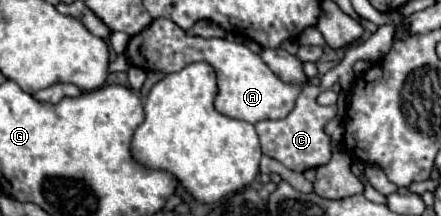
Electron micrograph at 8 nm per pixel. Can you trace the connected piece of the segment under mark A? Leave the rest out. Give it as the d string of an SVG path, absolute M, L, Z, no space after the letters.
M154 19L144 31L130 37L126 57L134 67L142 67L144 71L160 71L164 75L176 73L186 65L198 61L212 65L218 79L218 95L214 99L216 111L248 123L286 117L300 93L298 85L288 85L280 81L280 77L276 77L262 61L262 57L252 53L246 45L228 39L204 39L188 35L170 19Z

